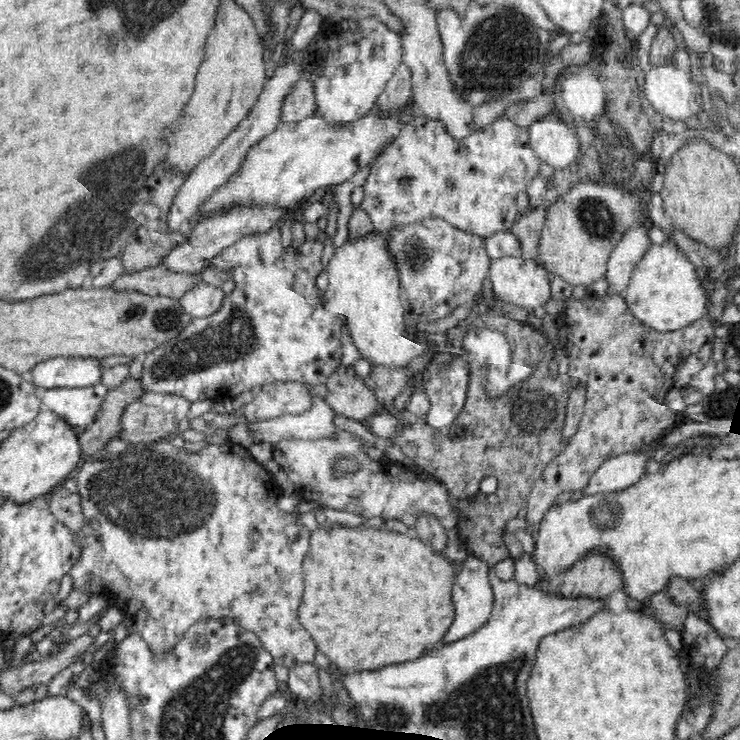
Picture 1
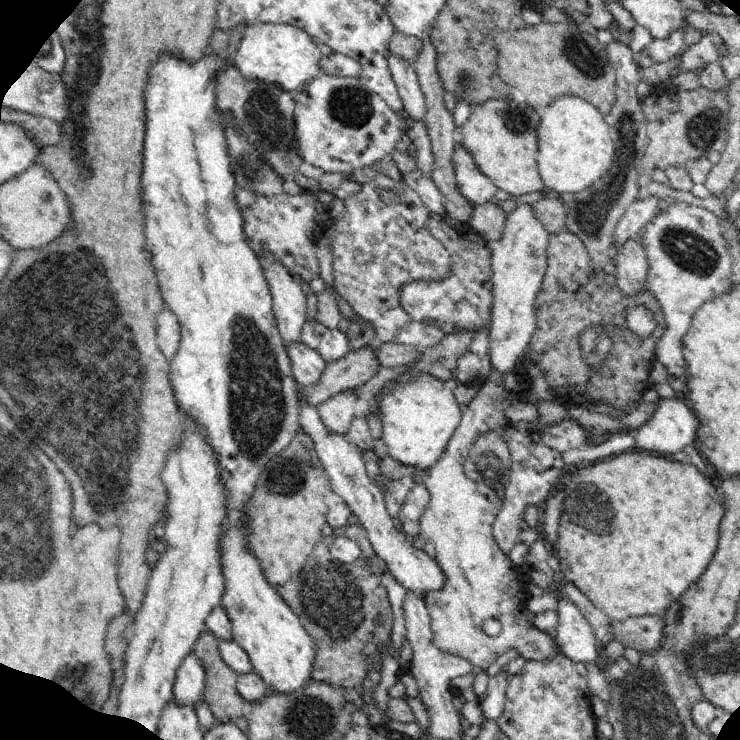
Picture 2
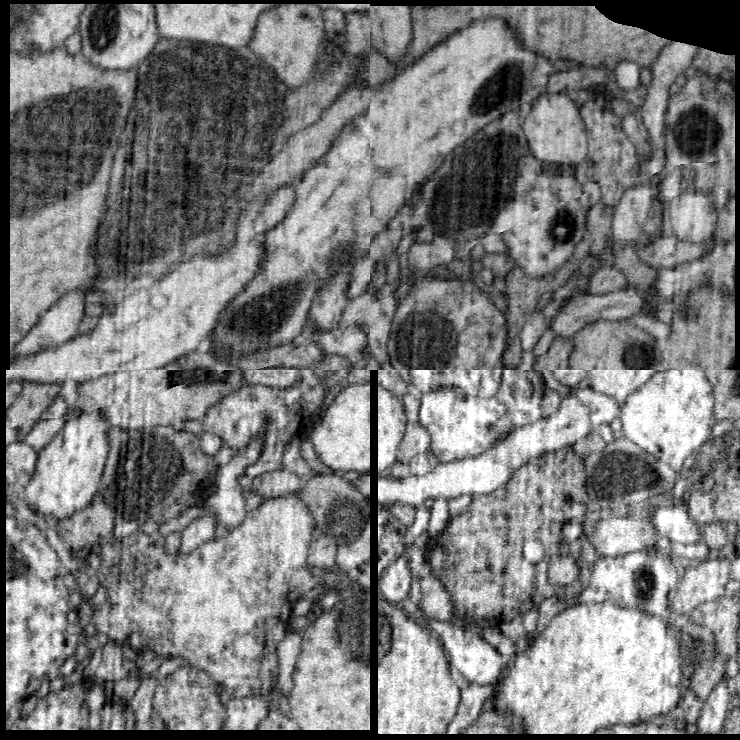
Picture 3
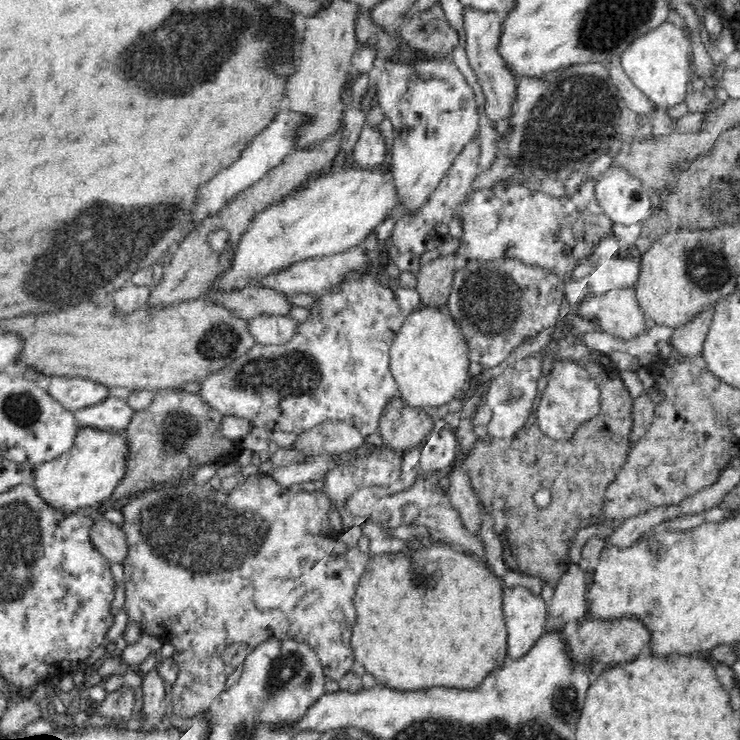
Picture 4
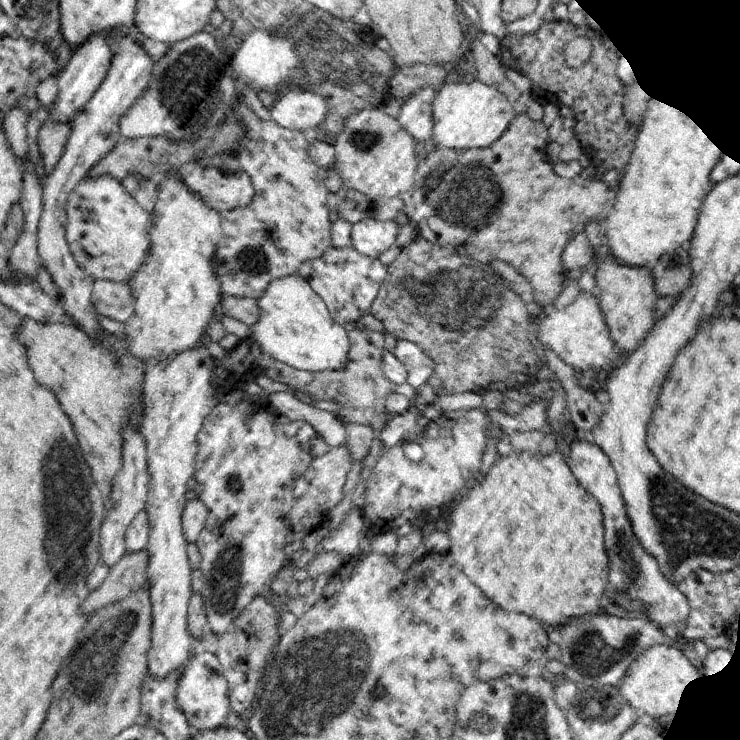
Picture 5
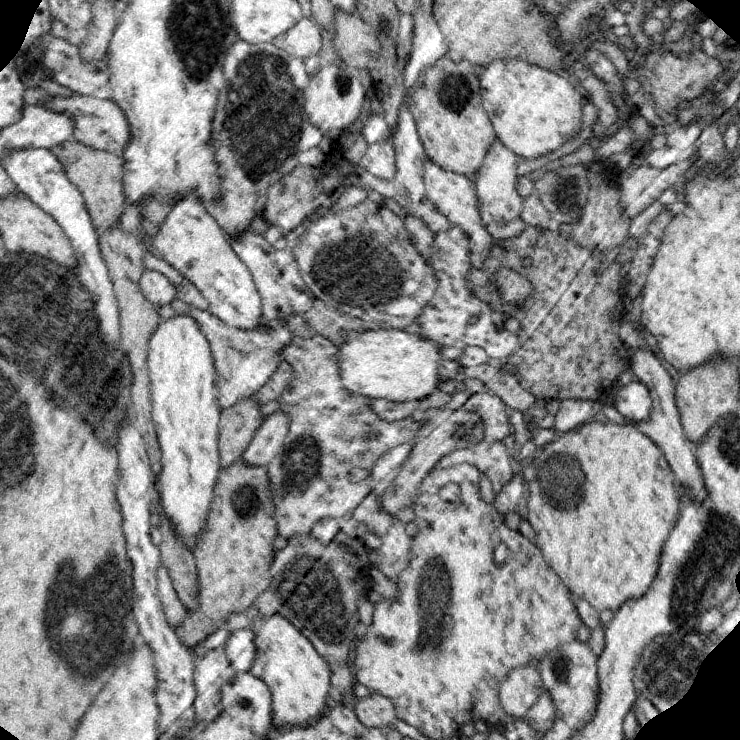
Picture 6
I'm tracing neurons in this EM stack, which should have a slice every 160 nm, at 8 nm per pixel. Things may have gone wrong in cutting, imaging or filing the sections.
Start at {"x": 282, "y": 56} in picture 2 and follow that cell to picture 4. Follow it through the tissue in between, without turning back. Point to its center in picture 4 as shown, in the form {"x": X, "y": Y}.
{"x": 659, "y": 63}

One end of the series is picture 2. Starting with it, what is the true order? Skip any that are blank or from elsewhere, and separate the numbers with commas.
2, 3, 6, 4, 1, 5

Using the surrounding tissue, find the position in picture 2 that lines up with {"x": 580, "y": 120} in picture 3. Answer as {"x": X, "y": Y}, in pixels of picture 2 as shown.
{"x": 278, "y": 8}

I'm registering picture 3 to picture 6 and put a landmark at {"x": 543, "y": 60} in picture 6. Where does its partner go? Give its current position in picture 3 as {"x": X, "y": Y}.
{"x": 725, "y": 390}

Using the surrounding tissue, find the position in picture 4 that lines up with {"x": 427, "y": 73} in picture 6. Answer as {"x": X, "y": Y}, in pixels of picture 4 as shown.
{"x": 711, "y": 251}

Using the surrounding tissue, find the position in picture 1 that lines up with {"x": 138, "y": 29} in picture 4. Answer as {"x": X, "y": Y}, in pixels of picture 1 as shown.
{"x": 53, "y": 8}

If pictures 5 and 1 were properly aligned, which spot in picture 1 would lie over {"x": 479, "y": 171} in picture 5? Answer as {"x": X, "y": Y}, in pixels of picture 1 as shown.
{"x": 630, "y": 327}

